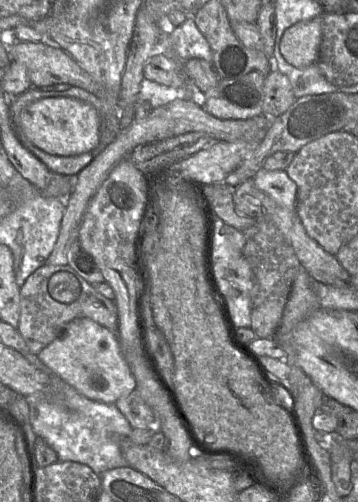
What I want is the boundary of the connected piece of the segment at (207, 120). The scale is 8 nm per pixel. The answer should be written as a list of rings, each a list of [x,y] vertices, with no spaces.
[[[176,99],[164,106],[154,108],[145,115],[134,117],[130,125],[123,128],[115,139],[103,149],[94,151],[94,159],[79,172],[76,185],[69,197],[65,199],[65,213],[62,218],[60,233],[54,249],[47,259],[50,265],[67,265],[72,243],[78,239],[79,228],[85,211],[102,183],[109,177],[116,165],[127,158],[131,152],[144,144],[152,143],[172,136],[190,132],[203,132],[218,141],[227,142],[261,142],[267,128],[261,127],[257,120],[221,120],[210,115],[199,102]]]

